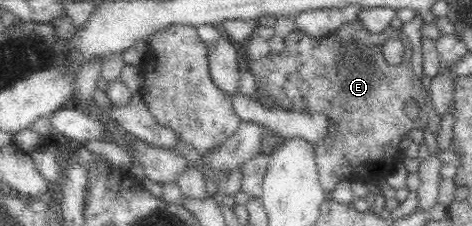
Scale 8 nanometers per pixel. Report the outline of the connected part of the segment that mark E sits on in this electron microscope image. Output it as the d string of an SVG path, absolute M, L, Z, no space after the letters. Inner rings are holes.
M355 21L339 27L337 33L319 37L311 37L300 31L293 30L285 36L285 49L281 53L269 53L265 57L248 59L246 71L253 76L255 87L250 93L250 99L259 102L263 96L270 97L273 108L284 109L295 113L321 113L326 121L331 121L335 127L335 135L326 130L321 142L313 142L316 155L318 178L326 193L341 180L347 177L356 179L371 179L371 173L385 173L393 169L399 156L401 139L413 128L426 128L437 135L441 117L431 111L429 90L423 88L420 79L414 75L411 67L412 44L409 38L392 26L383 33L369 33ZM388 39L400 39L405 46L405 53L400 64L391 66L383 57L382 48ZM407 103L416 103L418 116L411 118L405 110Z

